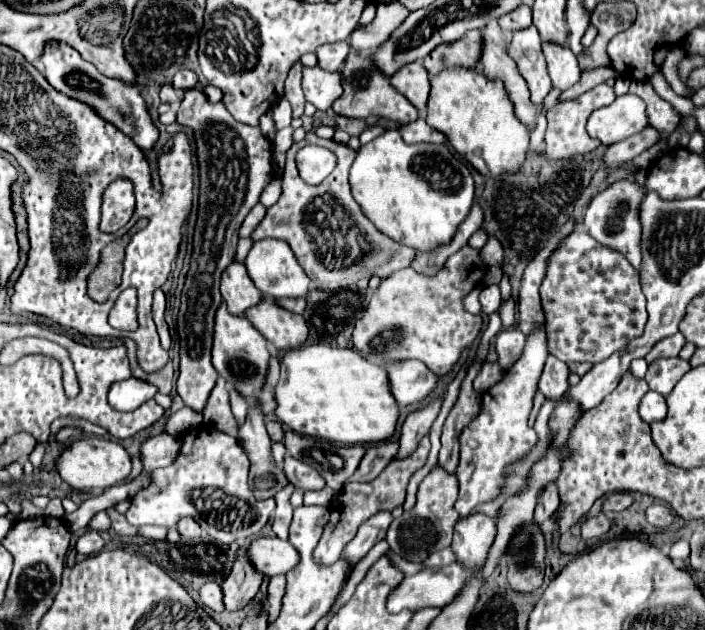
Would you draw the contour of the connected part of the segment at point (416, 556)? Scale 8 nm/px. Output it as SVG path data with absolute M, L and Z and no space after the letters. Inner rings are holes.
M434 467L420 483L416 505L406 511L402 517L394 519L388 527L386 541L390 549L400 555L402 559L408 559L412 563L420 563L428 559L428 555L448 547L452 543L452 531L458 521L458 513L454 509L458 497L458 481L456 475L448 475L446 471L440 471L440 467Z

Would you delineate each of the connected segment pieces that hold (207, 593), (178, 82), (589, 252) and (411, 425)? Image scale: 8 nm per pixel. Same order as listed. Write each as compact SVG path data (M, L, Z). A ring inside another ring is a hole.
M204 583L200 589L200 599L202 599L204 607L210 611L224 611L222 587L218 583Z
M180 69L174 77L172 77L172 85L178 91L184 91L188 87L196 87L198 85L198 75L192 69Z
M574 231L552 255L540 287L546 315L548 349L564 363L598 363L644 331L646 299L632 263L618 251L602 247L588 233Z
M436 397L430 405L426 405L424 409L418 409L414 413L410 413L402 425L402 433L400 433L400 451L398 455L404 457L408 453L412 453L418 445L418 441L428 435L430 425L434 423L434 419L438 417L442 407L442 397Z

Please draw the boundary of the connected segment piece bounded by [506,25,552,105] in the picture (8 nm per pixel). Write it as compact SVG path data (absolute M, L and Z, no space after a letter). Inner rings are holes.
M532 25L524 31L516 31L506 51L516 61L520 75L528 83L532 103L540 105L544 97L550 93L552 85L550 85L550 77L542 55L542 41L536 27Z

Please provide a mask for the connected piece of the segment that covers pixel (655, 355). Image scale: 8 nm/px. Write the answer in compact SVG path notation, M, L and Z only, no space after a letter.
M680 333L668 337L668 339L662 339L660 343L656 343L656 347L652 347L652 351L644 357L648 363L652 363L654 359L660 359L660 357L676 357L678 351L682 349L684 345L684 337Z

